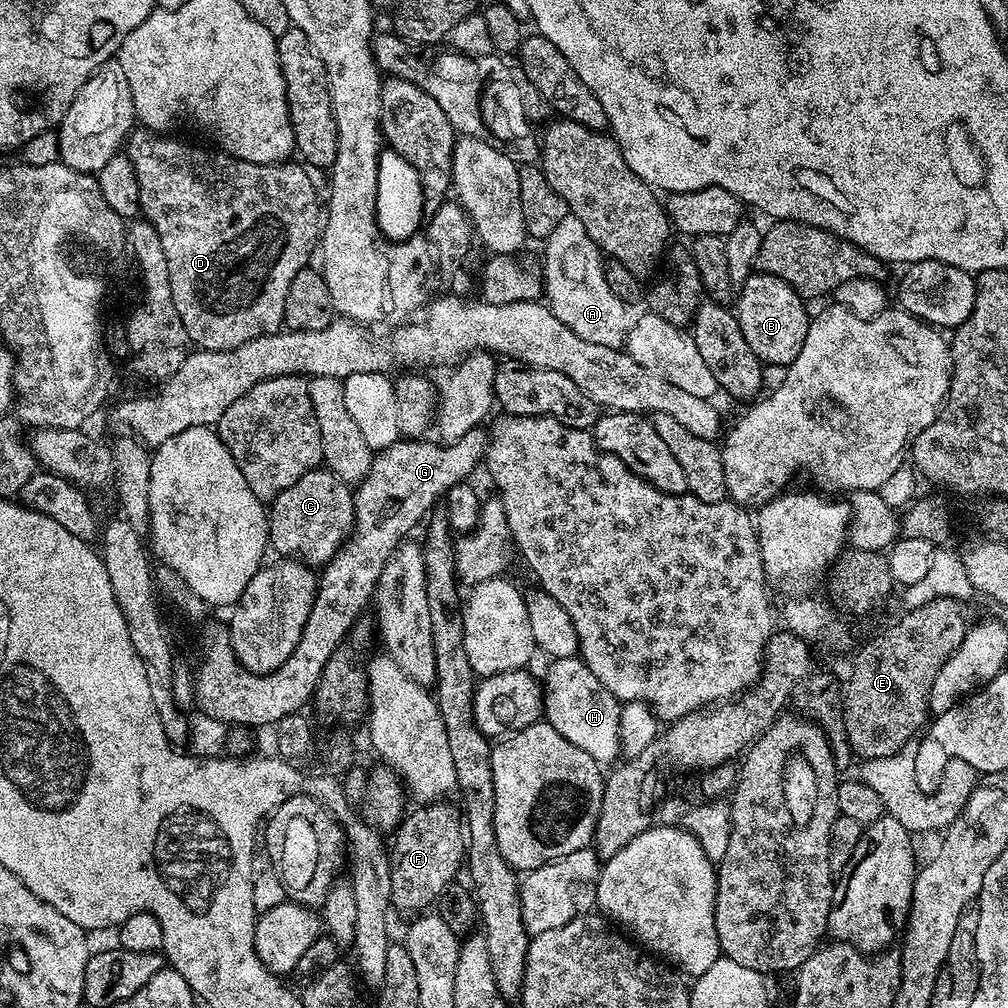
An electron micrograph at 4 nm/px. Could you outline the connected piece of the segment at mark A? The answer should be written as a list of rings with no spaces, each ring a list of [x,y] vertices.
[[[569,214],[550,230],[543,241],[544,272],[542,271],[542,292],[548,299],[546,304],[554,315],[565,323],[578,337],[586,342],[598,343],[614,349],[625,347],[630,316],[627,316],[626,305],[606,286],[604,273],[605,257],[600,247],[586,234],[586,229],[578,218]]]

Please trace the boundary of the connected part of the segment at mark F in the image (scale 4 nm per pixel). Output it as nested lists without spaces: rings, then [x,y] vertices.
[[[428,802],[417,812],[409,811],[395,829],[396,841],[390,844],[392,869],[390,870],[390,890],[392,891],[391,907],[401,908],[404,912],[419,913],[427,904],[435,905],[448,890],[450,884],[457,879],[456,871],[461,871],[466,860],[466,824],[462,812],[449,802]]]

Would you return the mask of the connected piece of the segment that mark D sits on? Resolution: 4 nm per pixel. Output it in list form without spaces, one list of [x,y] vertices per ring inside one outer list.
[[[143,126],[137,127],[126,141],[126,154],[134,166],[134,175],[138,178],[138,198],[143,219],[150,221],[158,230],[158,238],[162,242],[162,251],[166,253],[166,270],[170,278],[170,290],[174,298],[174,306],[178,310],[178,318],[182,318],[182,326],[186,326],[189,341],[197,349],[206,351],[228,351],[242,346],[251,339],[262,335],[274,335],[281,331],[286,306],[286,290],[290,290],[290,282],[294,282],[294,274],[298,270],[309,267],[312,251],[318,248],[318,237],[322,232],[322,200],[316,197],[316,188],[312,185],[309,169],[303,163],[281,162],[279,164],[259,164],[246,162],[236,156],[230,156],[223,150],[208,148],[191,148],[184,140],[171,140],[168,134],[161,134]]]

